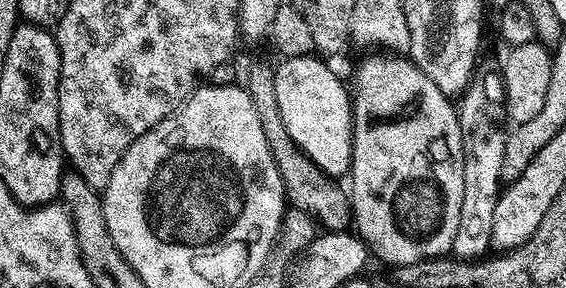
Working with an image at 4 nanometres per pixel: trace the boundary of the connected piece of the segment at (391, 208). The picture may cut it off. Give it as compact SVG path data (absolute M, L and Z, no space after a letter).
M371 52L368 58L363 58L355 66L355 90L351 94L351 168L349 179L349 197L351 199L351 216L354 229L362 238L368 251L375 254L383 262L388 262L391 268L398 268L405 264L417 264L417 260L426 258L442 258L448 253L453 244L453 238L457 233L457 224L461 219L462 196L464 195L464 169L461 138L461 124L456 103L410 57L402 53Z

